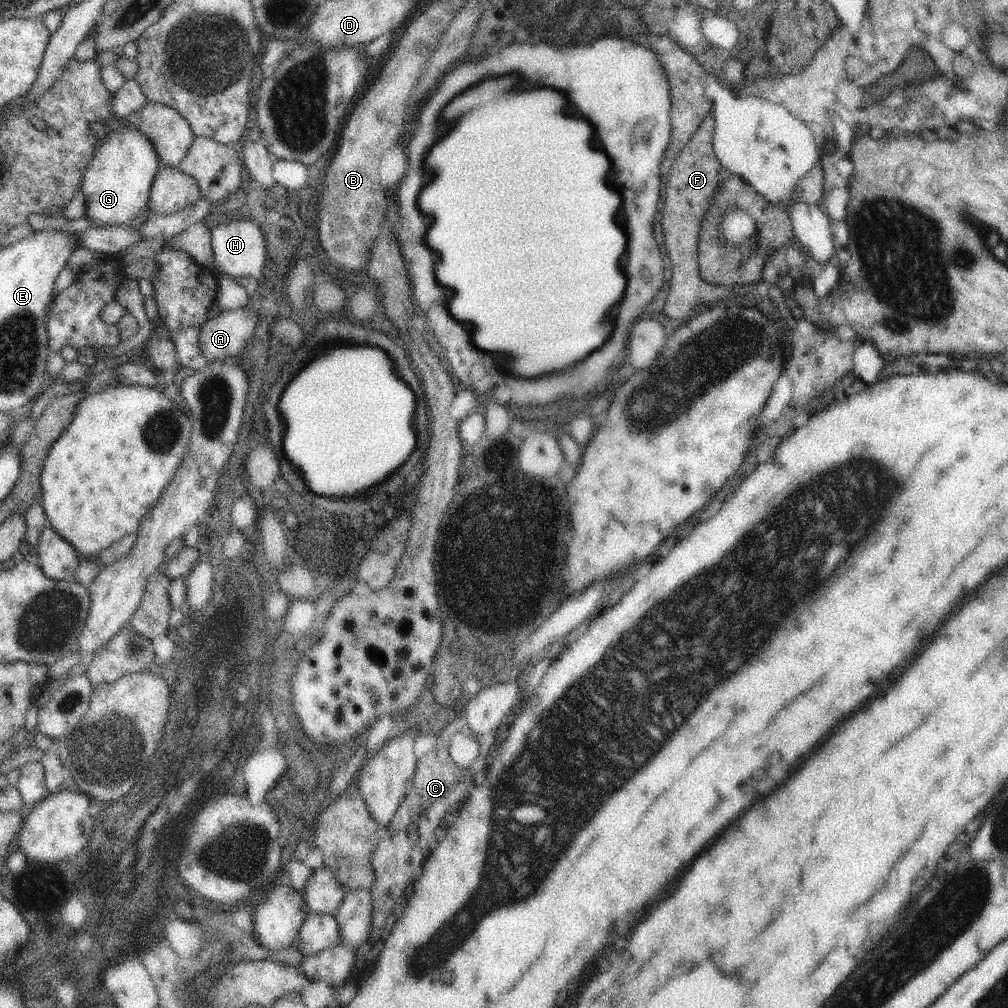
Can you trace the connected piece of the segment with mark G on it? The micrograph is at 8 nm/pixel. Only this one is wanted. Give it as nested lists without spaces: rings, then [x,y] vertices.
[[[115,126],[98,145],[82,177],[81,195],[86,207],[85,218],[98,228],[129,225],[145,212],[150,187],[158,172],[159,158],[155,147],[137,129],[116,129]]]

